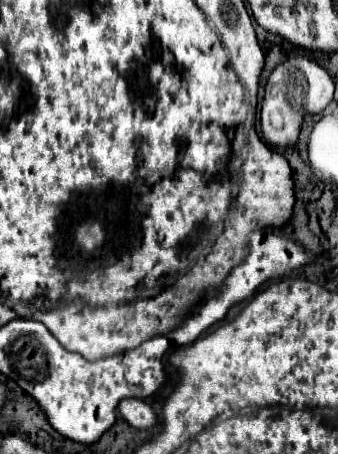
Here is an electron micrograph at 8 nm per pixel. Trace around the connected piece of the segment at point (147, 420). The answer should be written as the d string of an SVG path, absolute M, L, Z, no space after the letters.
M124 398L124 402L118 404L118 410L122 414L122 418L132 424L134 428L150 428L156 424L156 414L154 410L140 398Z

